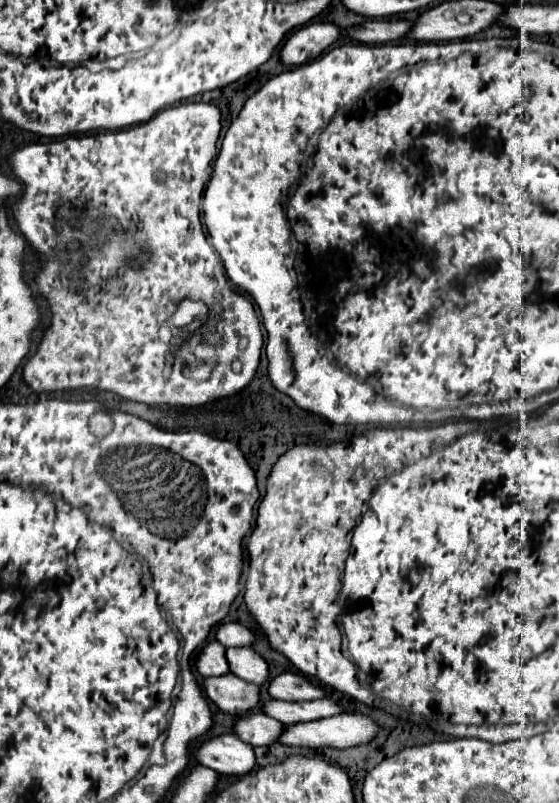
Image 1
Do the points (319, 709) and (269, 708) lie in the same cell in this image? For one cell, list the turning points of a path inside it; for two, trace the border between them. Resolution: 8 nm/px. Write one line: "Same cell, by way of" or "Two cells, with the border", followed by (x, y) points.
Same cell, by way of (281, 714)

